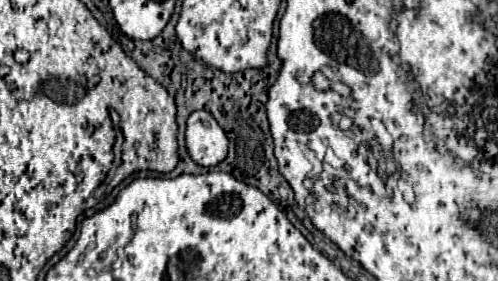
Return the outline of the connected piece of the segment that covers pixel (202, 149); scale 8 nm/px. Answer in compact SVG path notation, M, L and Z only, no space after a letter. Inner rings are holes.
M194 111L188 117L186 147L190 157L202 167L214 167L226 159L228 137L210 111Z

